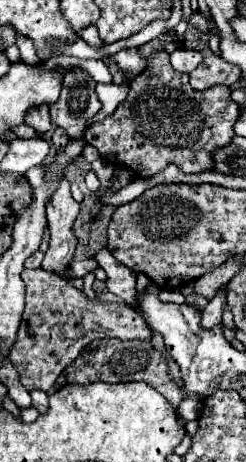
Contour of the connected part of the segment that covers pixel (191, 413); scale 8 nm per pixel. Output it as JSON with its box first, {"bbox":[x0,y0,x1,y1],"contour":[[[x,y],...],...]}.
{"bbox":[176,398,200,421],"contour":[[[184,398],[181,404],[176,408],[178,417],[185,421],[193,421],[199,418],[200,403],[199,401]]]}

